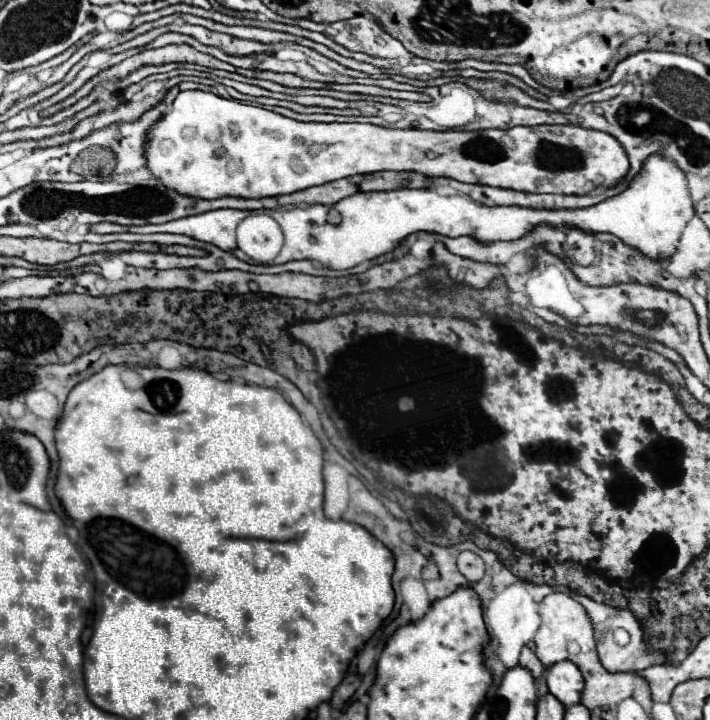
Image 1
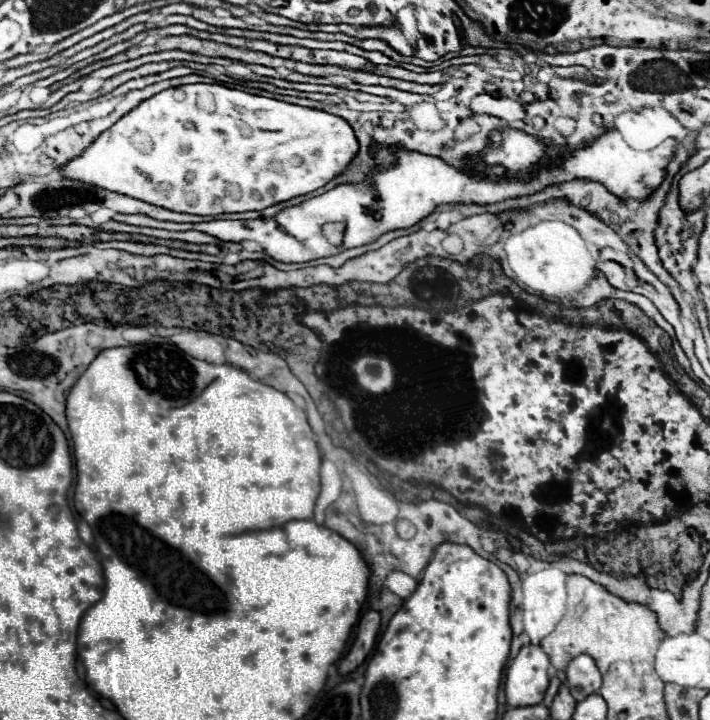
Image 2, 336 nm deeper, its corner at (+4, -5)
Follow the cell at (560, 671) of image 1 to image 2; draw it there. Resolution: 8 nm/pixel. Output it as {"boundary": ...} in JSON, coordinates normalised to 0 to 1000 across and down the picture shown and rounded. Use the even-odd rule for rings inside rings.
{"boundary":[[[815,910],[799,924],[799,954],[813,974],[844,960],[846,935],[830,910]]]}

